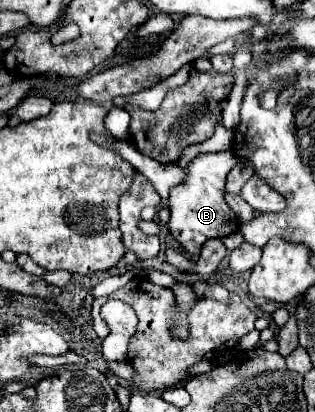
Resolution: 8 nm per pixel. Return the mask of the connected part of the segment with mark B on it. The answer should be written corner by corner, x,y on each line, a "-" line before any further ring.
233,150
200,154
186,167
188,179
170,191
168,229
170,229
172,237
180,243
184,253
200,255
204,241
214,239
214,237
222,239
222,237
228,237
238,231
238,227
240,227
238,217
224,201
226,177
236,166
238,160
240,159

